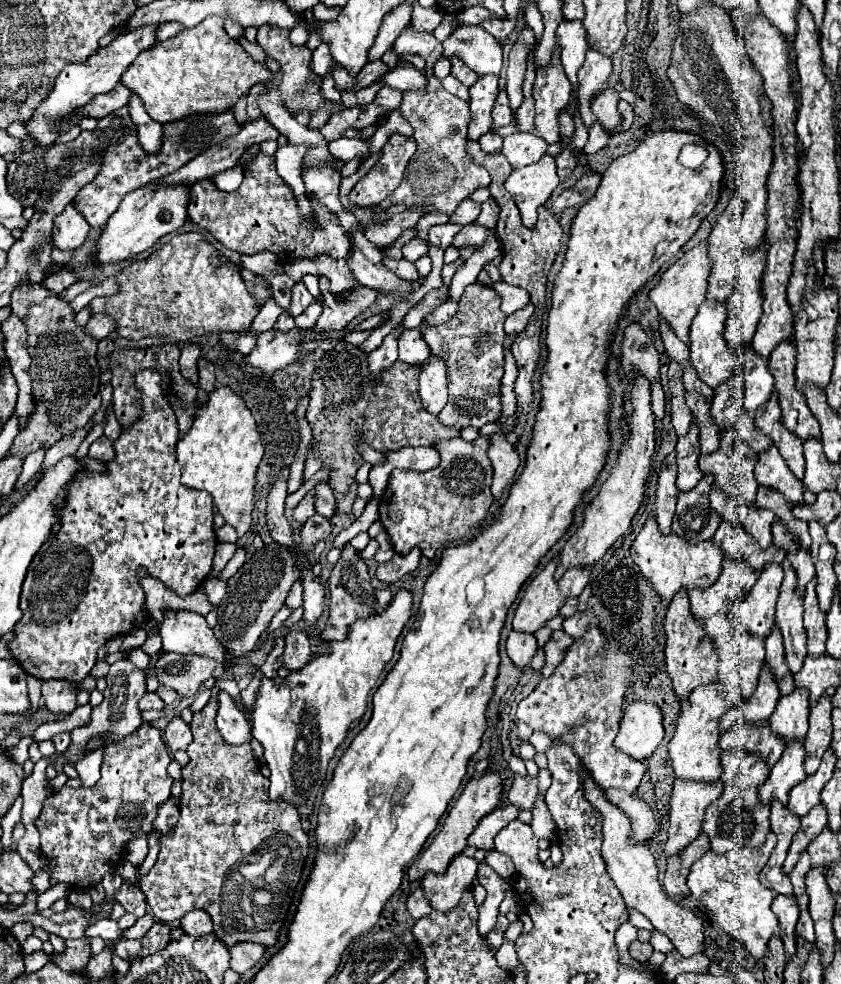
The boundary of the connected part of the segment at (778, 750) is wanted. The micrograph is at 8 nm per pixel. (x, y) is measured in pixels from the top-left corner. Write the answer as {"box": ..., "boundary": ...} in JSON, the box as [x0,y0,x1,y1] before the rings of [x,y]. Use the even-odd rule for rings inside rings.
{"box":[720,722,786,770],"boundary":[[[766,722],[762,726],[752,726],[752,724],[734,726],[724,736],[720,736],[720,748],[724,752],[730,752],[734,748],[744,748],[750,754],[762,756],[766,760],[766,766],[772,770],[786,746],[784,740],[780,740],[776,734],[770,732]]]}

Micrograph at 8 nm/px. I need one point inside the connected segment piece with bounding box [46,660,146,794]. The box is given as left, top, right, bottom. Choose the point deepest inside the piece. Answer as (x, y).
(118, 716)

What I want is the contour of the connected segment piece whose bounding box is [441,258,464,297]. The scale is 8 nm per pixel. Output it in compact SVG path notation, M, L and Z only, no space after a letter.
M458 258L455 262L453 263L448 263L448 264L444 264L443 268L442 268L442 280L443 283L446 284L446 286L448 286L448 297L450 297L450 284L452 281L453 276L455 275L455 273L457 272L457 270L464 264L464 260L461 258Z

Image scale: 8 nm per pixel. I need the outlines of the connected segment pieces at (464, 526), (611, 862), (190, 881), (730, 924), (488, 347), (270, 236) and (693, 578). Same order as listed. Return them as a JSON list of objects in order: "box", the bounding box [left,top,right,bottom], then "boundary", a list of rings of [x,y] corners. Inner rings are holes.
[{"box":[380,436,492,558],"boundary":[[[480,436],[474,442],[464,442],[462,438],[440,440],[436,448],[442,456],[438,468],[430,472],[394,470],[380,498],[380,522],[398,554],[408,554],[414,546],[420,546],[426,558],[434,558],[438,550],[458,540],[470,540],[488,516],[492,504],[492,464],[486,456],[490,436]]]},{"box":[580,768,704,956],"boundary":[[[580,768],[580,780],[584,784],[584,796],[602,816],[604,862],[606,862],[610,878],[614,880],[616,888],[620,890],[620,894],[624,898],[626,906],[642,912],[656,930],[664,932],[670,938],[670,942],[682,956],[692,956],[696,952],[702,952],[702,942],[704,942],[702,920],[696,918],[692,912],[684,910],[682,906],[678,906],[674,900],[670,900],[664,894],[664,890],[658,882],[658,868],[656,868],[654,856],[650,854],[646,844],[636,844],[636,840],[632,840],[632,822],[628,820],[628,814],[620,812],[616,806],[612,806],[610,800],[606,800],[606,794],[600,788],[596,788],[596,784],[592,782],[592,778],[588,776],[588,772],[584,768]]]},{"box":[140,702,308,946],"boundary":[[[210,702],[206,704],[200,712],[194,712],[194,718],[190,722],[190,728],[192,728],[192,734],[194,734],[194,740],[192,744],[186,748],[188,756],[190,756],[190,762],[182,768],[182,796],[180,796],[180,820],[174,828],[172,834],[160,838],[160,854],[158,854],[158,860],[156,864],[152,866],[152,870],[140,878],[140,888],[142,892],[146,894],[146,902],[150,906],[150,912],[154,914],[156,920],[160,922],[172,922],[172,920],[178,920],[182,918],[188,910],[194,910],[194,908],[204,908],[212,920],[214,920],[214,934],[226,942],[226,944],[234,944],[234,942],[244,942],[244,940],[252,940],[252,942],[258,942],[262,946],[272,946],[276,944],[276,936],[278,936],[278,930],[282,926],[282,922],[286,920],[286,912],[288,912],[288,906],[290,906],[290,894],[292,890],[296,888],[298,880],[300,880],[300,874],[302,874],[302,866],[304,866],[304,860],[308,856],[308,836],[306,832],[302,830],[302,824],[300,824],[300,816],[296,812],[296,806],[292,804],[286,804],[286,800],[280,800],[276,804],[272,804],[272,800],[268,798],[268,778],[264,778],[260,774],[260,764],[258,760],[252,756],[252,748],[250,744],[228,744],[220,732],[216,730],[216,724],[214,724],[214,716],[216,716],[216,704]]]},{"box":[688,832,778,960],"boundary":[[[770,832],[760,848],[736,848],[722,856],[706,852],[692,864],[688,874],[688,888],[692,896],[696,896],[696,900],[700,900],[712,912],[716,924],[732,938],[738,938],[756,960],[764,958],[768,952],[768,940],[778,928],[778,920],[770,910],[770,904],[778,894],[764,888],[758,880],[774,846],[776,836]]]},{"box":[418,284,504,428],"boundary":[[[470,284],[466,286],[466,292],[460,298],[458,304],[458,312],[442,324],[430,326],[426,320],[422,320],[422,324],[418,326],[424,342],[430,348],[432,356],[444,356],[444,364],[448,364],[448,402],[444,406],[444,410],[438,414],[438,420],[444,426],[452,426],[452,428],[466,428],[466,426],[474,426],[474,428],[482,428],[488,422],[494,422],[500,416],[500,380],[504,374],[504,312],[500,310],[500,298],[498,294],[484,286],[484,284]]]},{"box":[188,152,348,264],"boundary":[[[258,152],[248,162],[248,166],[244,168],[244,182],[234,192],[220,190],[210,178],[194,182],[190,188],[188,216],[196,224],[206,228],[214,238],[222,240],[230,250],[236,250],[240,254],[270,250],[276,256],[282,256],[284,264],[318,254],[328,254],[334,260],[342,260],[344,256],[348,256],[348,240],[342,228],[336,224],[332,212],[314,202],[314,214],[320,230],[304,220],[296,206],[292,188],[280,180],[274,168],[274,158],[264,152]]]},{"box":[632,518,722,600],"boundary":[[[648,518],[636,540],[632,542],[632,560],[640,568],[644,580],[650,580],[654,592],[662,600],[672,600],[680,590],[706,590],[716,582],[722,568],[722,552],[710,540],[702,544],[688,544],[676,534],[662,536],[654,518]]]}]

